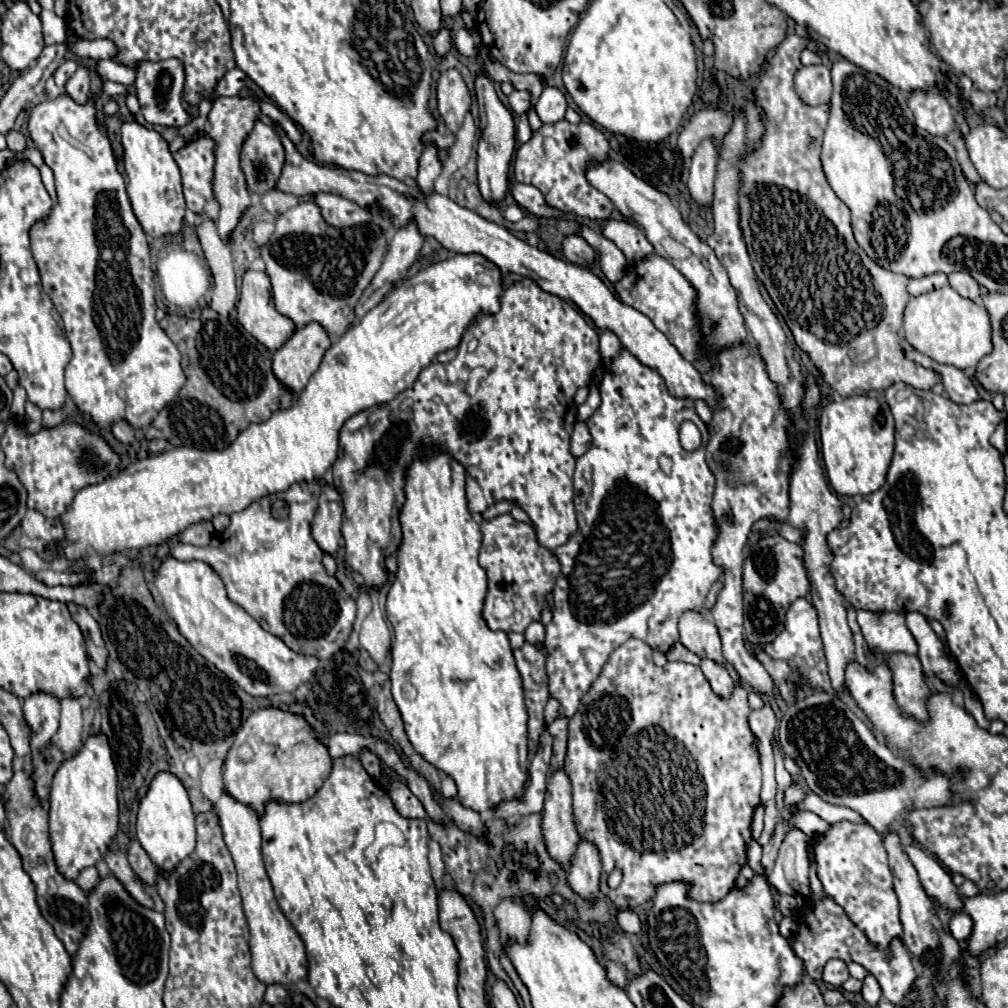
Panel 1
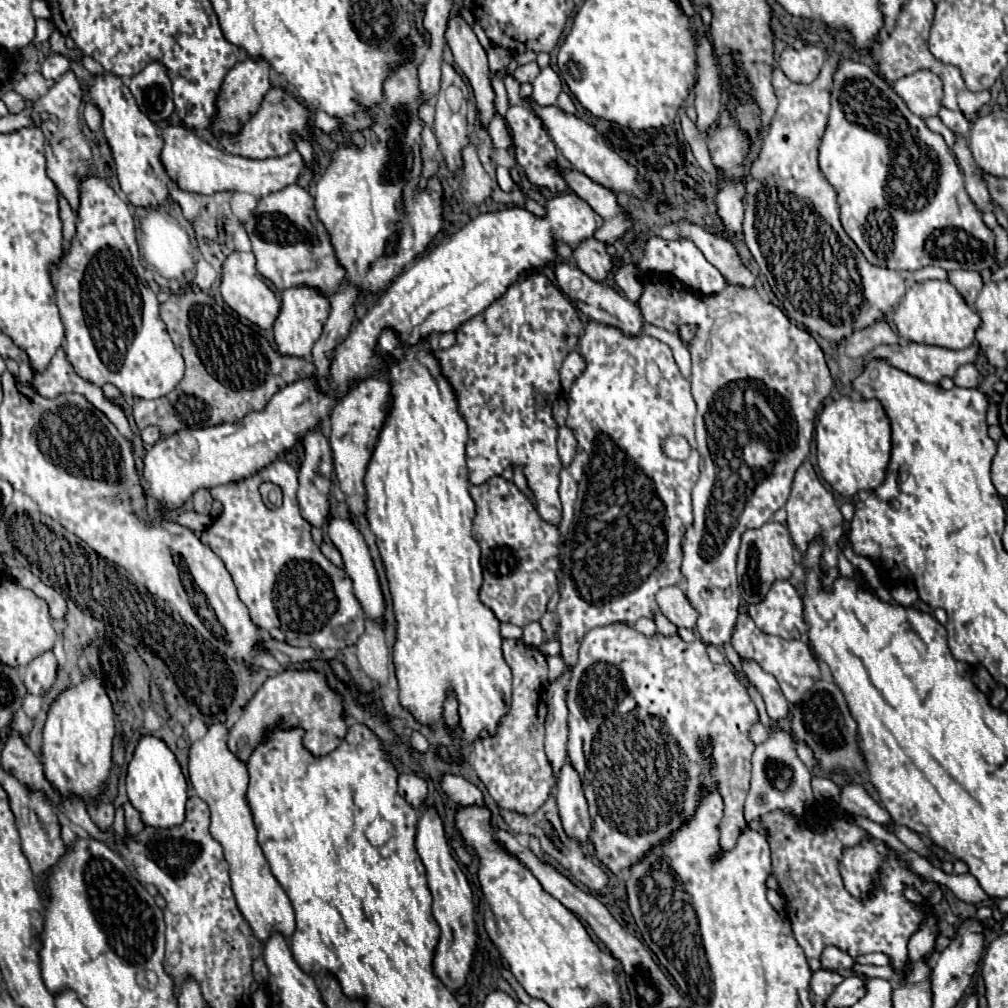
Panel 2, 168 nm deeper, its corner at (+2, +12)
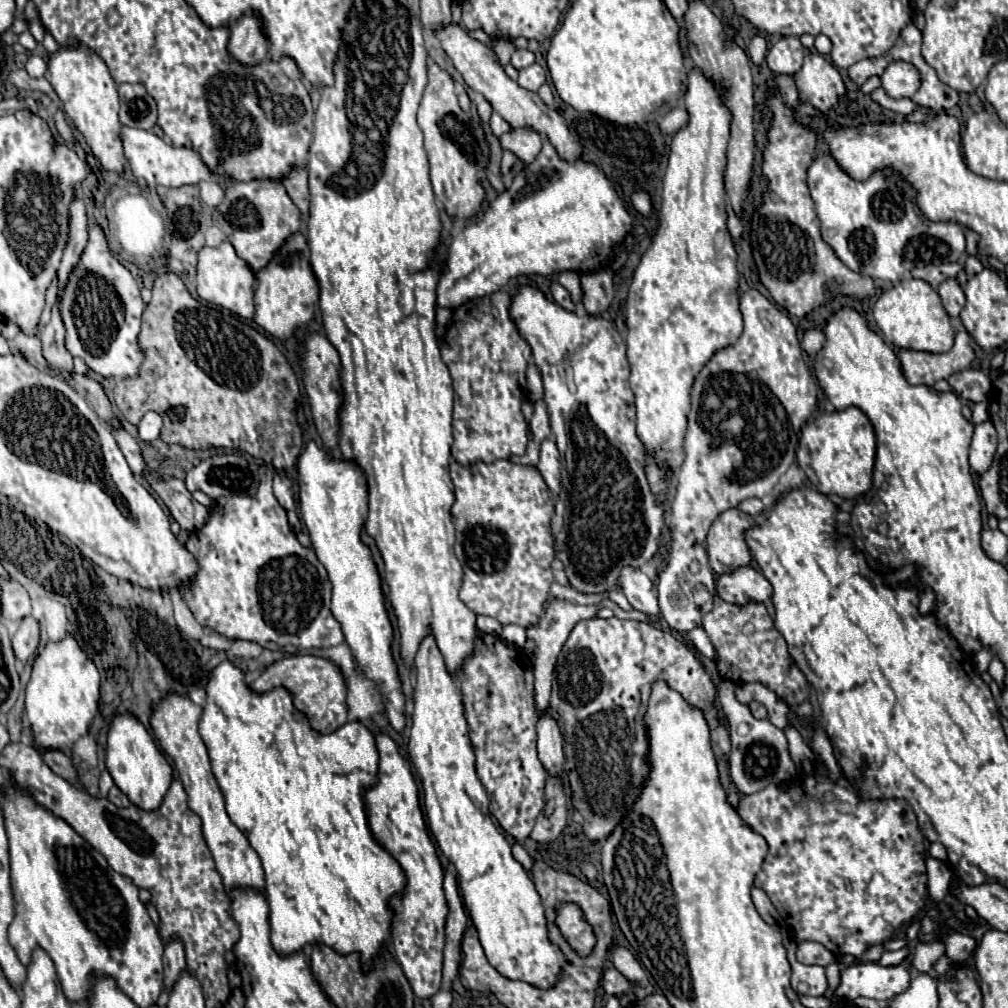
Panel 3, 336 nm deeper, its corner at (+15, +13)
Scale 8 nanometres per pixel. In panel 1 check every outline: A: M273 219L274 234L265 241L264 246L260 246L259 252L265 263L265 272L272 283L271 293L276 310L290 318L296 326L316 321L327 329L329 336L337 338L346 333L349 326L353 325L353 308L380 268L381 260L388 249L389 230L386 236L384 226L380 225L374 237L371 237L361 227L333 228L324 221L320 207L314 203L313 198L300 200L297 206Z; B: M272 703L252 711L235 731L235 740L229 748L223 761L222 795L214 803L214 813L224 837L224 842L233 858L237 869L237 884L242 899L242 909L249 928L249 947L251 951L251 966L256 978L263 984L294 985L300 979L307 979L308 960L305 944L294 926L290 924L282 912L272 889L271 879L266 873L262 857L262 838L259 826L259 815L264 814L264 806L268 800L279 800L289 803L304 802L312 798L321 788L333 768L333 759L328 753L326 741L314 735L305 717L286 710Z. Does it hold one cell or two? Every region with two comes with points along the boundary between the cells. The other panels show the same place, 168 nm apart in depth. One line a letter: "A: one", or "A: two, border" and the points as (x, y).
A: one
B: two, border (224, 789), (240, 801), (247, 803), (259, 814)

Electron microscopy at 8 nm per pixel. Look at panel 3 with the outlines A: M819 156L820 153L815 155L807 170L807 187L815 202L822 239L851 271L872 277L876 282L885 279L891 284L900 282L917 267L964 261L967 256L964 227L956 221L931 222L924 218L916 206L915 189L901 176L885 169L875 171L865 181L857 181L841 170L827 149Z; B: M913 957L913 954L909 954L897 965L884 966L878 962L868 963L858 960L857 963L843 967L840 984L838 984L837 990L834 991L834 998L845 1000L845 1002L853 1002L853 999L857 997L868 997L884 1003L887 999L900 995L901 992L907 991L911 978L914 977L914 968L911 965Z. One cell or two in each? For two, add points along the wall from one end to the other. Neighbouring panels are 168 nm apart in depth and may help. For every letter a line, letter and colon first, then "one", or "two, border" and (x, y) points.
A: one
B: one

